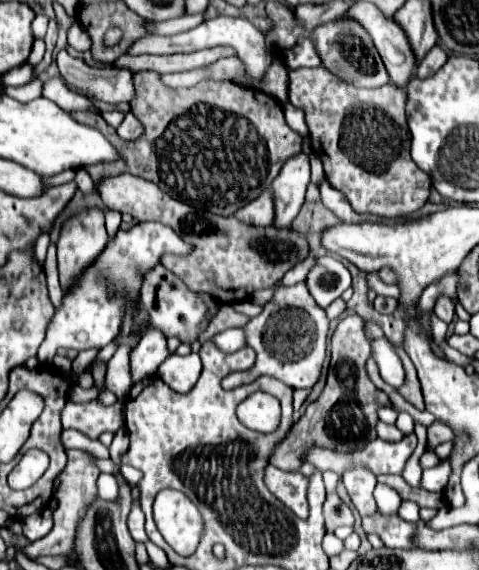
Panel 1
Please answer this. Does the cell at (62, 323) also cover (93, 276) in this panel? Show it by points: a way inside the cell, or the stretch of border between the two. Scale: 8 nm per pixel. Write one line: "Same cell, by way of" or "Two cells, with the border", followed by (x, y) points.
Same cell, by way of (77, 321), (81, 306)

